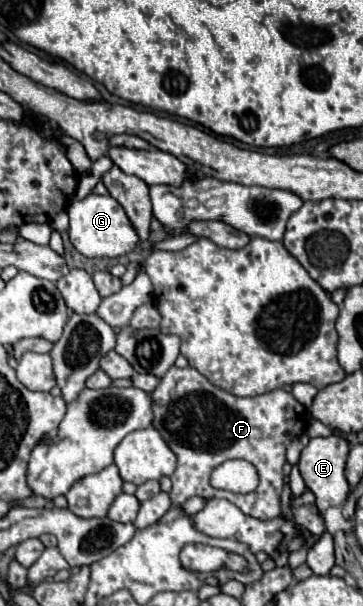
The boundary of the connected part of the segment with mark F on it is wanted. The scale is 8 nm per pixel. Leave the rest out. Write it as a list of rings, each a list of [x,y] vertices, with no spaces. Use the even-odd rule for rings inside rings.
[[[170,367],[150,397],[154,413],[152,427],[160,431],[162,439],[170,445],[178,459],[178,467],[170,475],[170,499],[174,507],[190,497],[224,497],[242,513],[260,521],[270,521],[280,515],[286,447],[304,431],[308,423],[306,409],[292,397],[292,393],[276,389],[258,397],[234,397],[214,387],[192,367]],[[228,459],[244,459],[256,467],[260,477],[256,491],[238,495],[210,485],[210,473]]]

